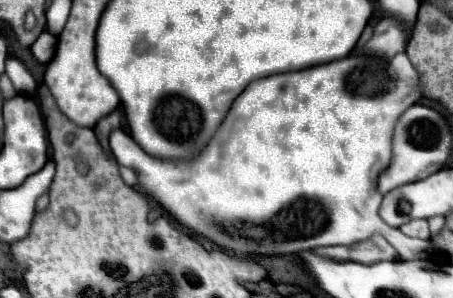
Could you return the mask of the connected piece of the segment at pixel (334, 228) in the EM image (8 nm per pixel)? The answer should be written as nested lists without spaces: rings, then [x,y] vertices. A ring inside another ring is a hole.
[[[398,53],[392,61],[350,55],[326,65],[270,75],[250,83],[246,91],[234,99],[226,119],[214,133],[214,139],[210,139],[194,159],[186,161],[186,169],[184,161],[154,159],[152,155],[146,155],[122,129],[110,133],[110,149],[120,165],[136,171],[138,185],[180,225],[226,251],[244,257],[296,255],[326,245],[352,245],[374,233],[382,233],[398,251],[400,259],[424,259],[432,249],[430,241],[414,239],[400,229],[388,227],[378,215],[382,195],[376,189],[376,179],[390,161],[394,123],[400,113],[420,97],[418,73],[406,53]],[[252,227],[262,227],[258,229],[262,231],[262,235],[258,235],[262,239],[254,239]],[[288,239],[294,239],[294,249],[264,247],[266,243]]]

